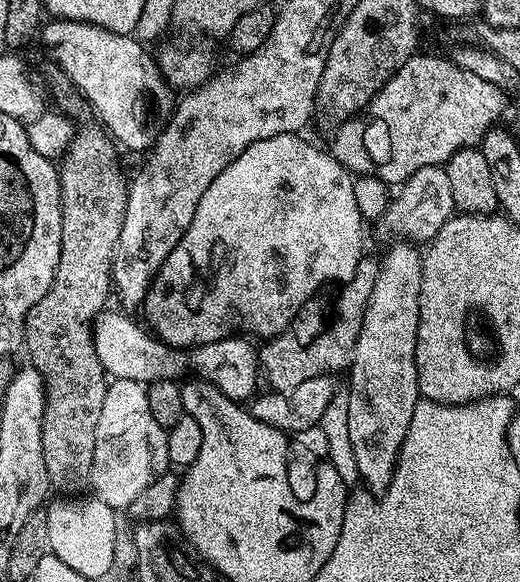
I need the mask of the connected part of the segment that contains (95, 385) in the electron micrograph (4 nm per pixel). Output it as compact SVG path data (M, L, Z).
M99 125L80 126L77 129L74 140L70 144L70 148L65 152L62 161L59 163L60 172L60 207L62 208L62 252L58 260L58 268L54 280L50 284L50 288L46 292L46 296L42 296L42 300L38 300L38 304L34 304L34 308L30 308L30 312L24 321L24 345L23 349L28 350L27 361L37 370L44 378L44 396L45 404L43 408L43 436L42 450L43 460L46 465L46 474L49 487L58 494L64 496L74 496L83 493L90 484L94 460L94 433L97 432L99 415L102 412L103 400L106 400L106 392L108 391L109 379L102 364L98 360L98 353L95 351L94 342L92 340L92 322L98 316L100 310L105 309L109 305L108 294L113 293L112 284L112 261L116 255L118 248L118 236L122 236L122 220L126 220L126 200L128 199L129 179L124 179L124 174L120 171L120 162L116 159L116 150L118 146L115 141Z

